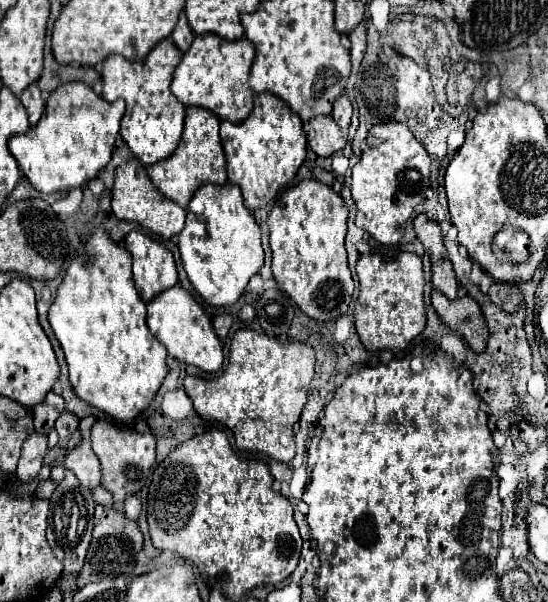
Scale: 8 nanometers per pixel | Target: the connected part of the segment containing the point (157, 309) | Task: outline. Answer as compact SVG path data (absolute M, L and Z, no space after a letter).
M174 285L164 293L160 293L158 297L154 297L148 303L146 321L150 333L168 349L168 355L172 355L174 359L184 361L188 365L196 365L208 373L214 373L222 367L224 361L222 343L214 333L212 320L184 287Z

